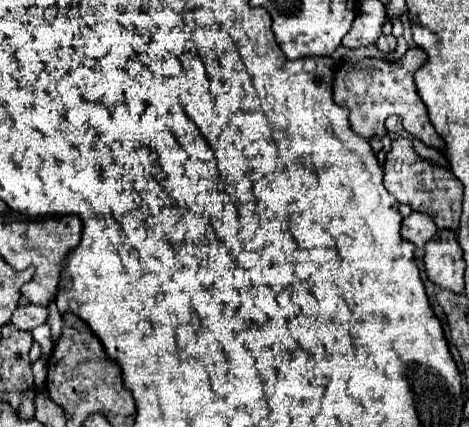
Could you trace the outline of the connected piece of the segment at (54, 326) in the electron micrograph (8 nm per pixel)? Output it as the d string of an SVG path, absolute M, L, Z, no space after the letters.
M51 303L49 305L49 325L51 325L51 341L53 341L53 345L57 343L57 339L61 337L61 331L63 331L63 317L61 317L61 313L57 311L57 307L55 307L55 303Z

